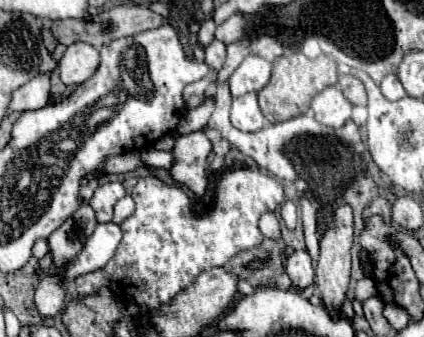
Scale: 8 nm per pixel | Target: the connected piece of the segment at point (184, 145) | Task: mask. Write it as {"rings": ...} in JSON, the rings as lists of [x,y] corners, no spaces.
{"rings":[[[205,128],[179,136],[173,148],[175,164],[171,168],[173,180],[189,186],[197,196],[205,196],[209,188],[209,178],[205,176],[207,156],[211,152],[211,140],[207,138]]]}

